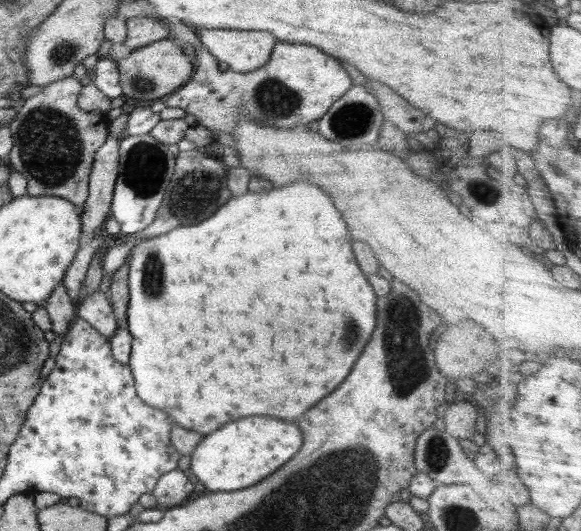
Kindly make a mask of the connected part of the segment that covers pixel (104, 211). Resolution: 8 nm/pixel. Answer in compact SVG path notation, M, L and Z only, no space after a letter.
M109 132L104 144L96 151L86 202L79 208L81 228L84 234L92 234L104 227L110 215L117 170L119 167L119 138Z

